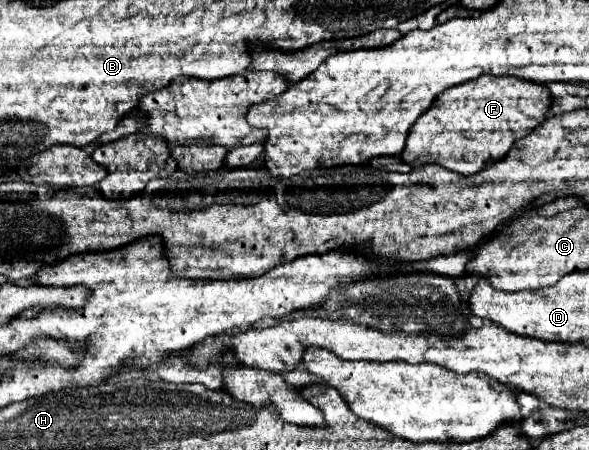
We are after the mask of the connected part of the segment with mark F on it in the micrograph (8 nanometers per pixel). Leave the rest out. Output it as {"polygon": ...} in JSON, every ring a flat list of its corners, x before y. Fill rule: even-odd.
{"polygon":[[479,77,467,81,467,85,455,85,455,89,445,89,435,105,419,117,409,131,401,160,413,169,423,165,439,165,459,175,475,175,481,169,497,163,511,149,515,139,531,133,547,115,549,109,549,91,545,85,535,85,531,81,515,81,515,77]]}

